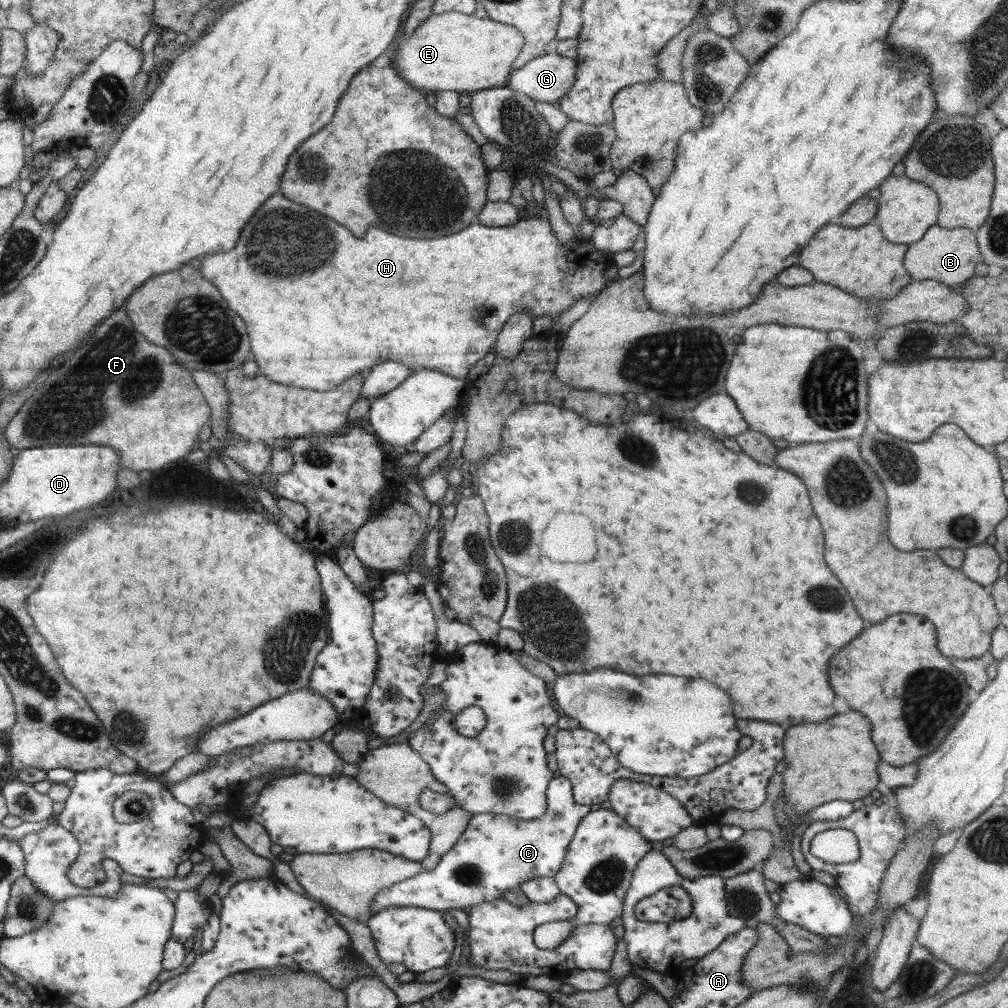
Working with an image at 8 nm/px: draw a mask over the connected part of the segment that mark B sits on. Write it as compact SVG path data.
M932 225L924 236L907 248L903 260L904 267L912 280L936 280L952 287L962 285L974 276L975 268L982 261L977 238L969 228L942 228Z

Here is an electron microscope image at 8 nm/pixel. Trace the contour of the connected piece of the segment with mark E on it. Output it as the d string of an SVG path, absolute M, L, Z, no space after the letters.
M454 10L432 13L412 34L406 36L408 38L391 54L392 66L414 88L424 88L420 90L424 93L453 90L459 94L471 94L486 88L506 86L514 70L512 64L525 43L523 34L516 27L492 20L488 16L480 18Z

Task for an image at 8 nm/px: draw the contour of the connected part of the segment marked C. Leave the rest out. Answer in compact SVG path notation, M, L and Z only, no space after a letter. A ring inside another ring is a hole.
M560 776L547 787L546 813L540 819L521 821L506 814L476 814L436 868L380 891L373 898L371 916L395 906L439 912L456 908L468 913L472 906L503 898L528 880L556 877L579 823L590 812L588 805L575 802L570 782Z

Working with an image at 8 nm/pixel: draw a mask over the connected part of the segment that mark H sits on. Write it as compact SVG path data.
M276 194L266 200L266 204L252 216L252 220L244 226L240 238L237 240L236 248L230 252L206 255L199 270L209 282L212 282L220 294L226 298L228 306L242 316L248 328L250 346L253 358L259 366L260 373L270 380L280 384L287 384L289 387L305 388L318 392L331 391L342 384L348 378L369 370L376 364L382 364L386 360L394 360L400 364L406 364L411 370L428 369L441 372L457 379L464 379L470 368L488 354L490 348L494 347L495 340L499 336L504 324L510 320L519 310L529 310L533 318L558 320L559 316L568 310L576 301L598 295L606 286L606 269L612 264L612 255L603 253L588 237L574 237L565 247L558 242L550 221L548 211L543 208L540 214L528 214L523 219L518 219L516 224L505 227L484 225L474 222L456 232L454 236L444 238L432 238L432 240L410 240L392 236L380 228L368 228L364 238L354 238L348 228L342 224L330 220L328 216L318 214L312 208L300 206L292 200L286 200L284 196Z

